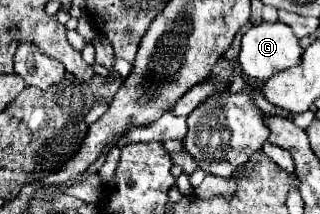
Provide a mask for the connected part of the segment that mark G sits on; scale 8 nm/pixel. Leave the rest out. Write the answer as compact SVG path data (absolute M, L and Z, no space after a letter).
M263 21L259 25L253 25L243 35L239 63L241 63L243 73L247 77L253 77L253 79L259 79L259 81L267 81L273 75L277 75L277 73L281 73L281 71L285 71L289 67L299 65L301 55L303 55L303 49L299 47L299 39L293 35L291 27L287 27L281 21L275 21L275 23L265 23Z

